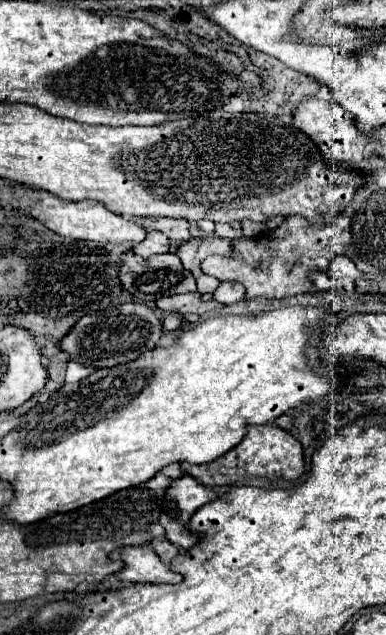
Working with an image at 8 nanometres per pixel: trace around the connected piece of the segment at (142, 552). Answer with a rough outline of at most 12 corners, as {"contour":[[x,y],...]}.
{"contour":[[150,544],[118,550],[122,582],[180,584]]}

